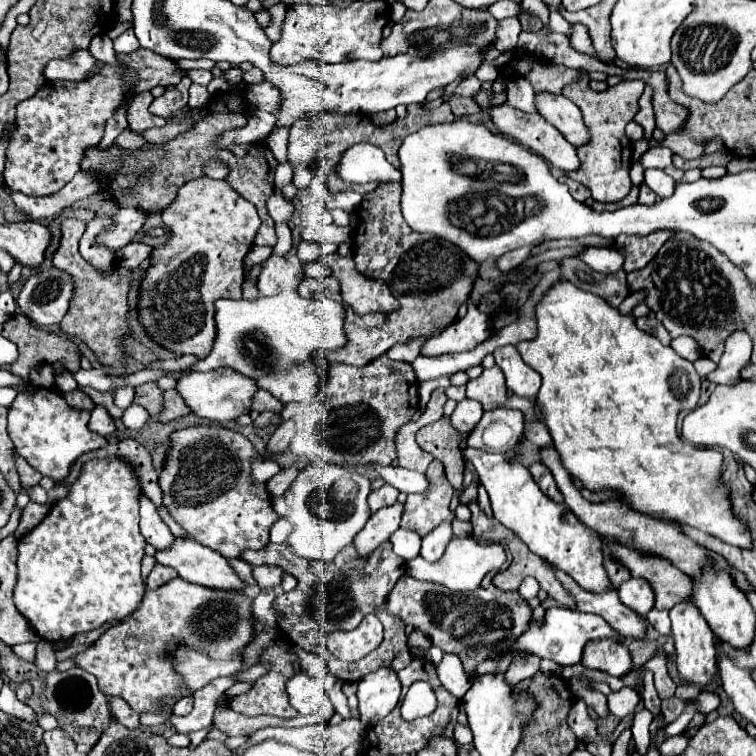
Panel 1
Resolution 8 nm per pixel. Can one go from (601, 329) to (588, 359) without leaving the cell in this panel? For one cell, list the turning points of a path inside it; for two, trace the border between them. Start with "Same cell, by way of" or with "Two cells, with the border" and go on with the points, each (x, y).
Same cell, by way of (601, 348)

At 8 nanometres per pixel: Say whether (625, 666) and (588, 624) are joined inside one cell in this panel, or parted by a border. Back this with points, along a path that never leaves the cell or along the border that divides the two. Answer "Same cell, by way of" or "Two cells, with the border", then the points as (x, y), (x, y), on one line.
Two cells, with the border (581, 663), (583, 653), (585, 653), (585, 647), (589, 645), (591, 641), (598, 641), (603, 639), (618, 639), (618, 642), (627, 643)

